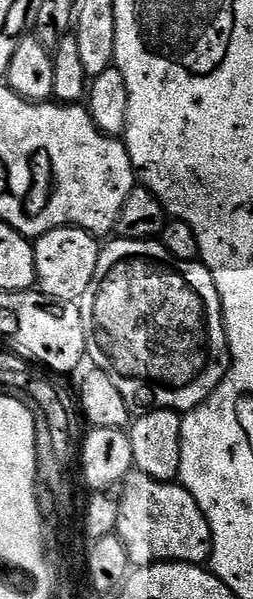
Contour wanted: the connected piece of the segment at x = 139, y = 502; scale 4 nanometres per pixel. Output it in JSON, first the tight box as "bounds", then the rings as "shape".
{"bounds":[115,469,212,567],"shape":[[[138,469],[124,477],[121,508],[115,533],[119,534],[133,567],[152,566],[156,562],[185,562],[204,566],[212,557],[212,533],[202,508],[185,486],[159,482]]]}

